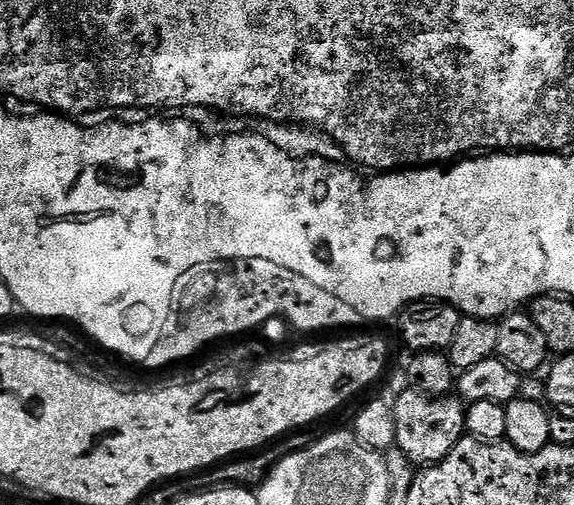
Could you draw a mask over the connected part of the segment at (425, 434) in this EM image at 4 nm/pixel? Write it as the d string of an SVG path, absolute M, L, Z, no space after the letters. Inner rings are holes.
M407 391L393 398L396 423L395 446L408 455L416 467L429 467L443 461L466 433L466 405L457 396L423 397L421 393Z

